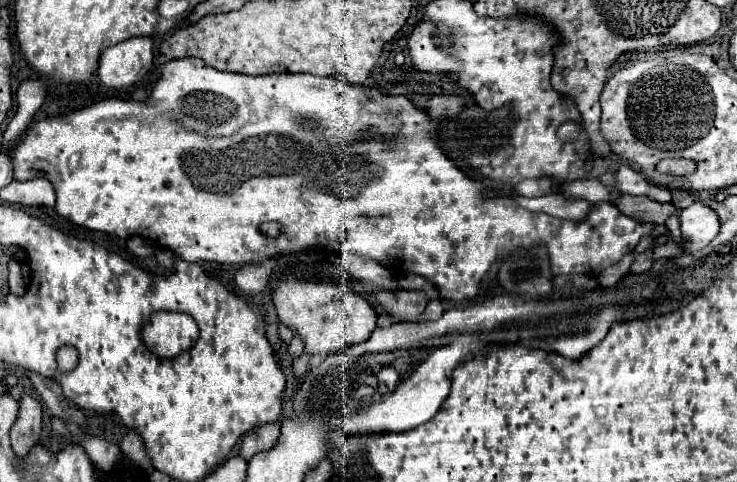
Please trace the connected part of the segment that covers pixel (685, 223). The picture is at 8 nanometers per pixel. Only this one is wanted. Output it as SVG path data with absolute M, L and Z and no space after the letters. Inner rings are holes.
M695 201L687 209L683 209L679 215L679 221L681 221L681 233L687 239L687 245L685 245L687 253L701 251L721 231L719 215L701 201Z

